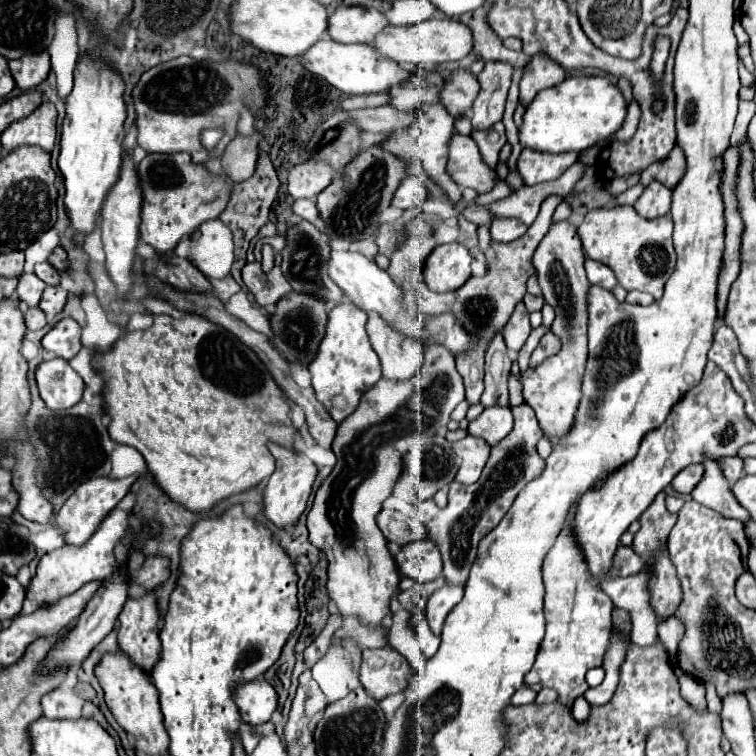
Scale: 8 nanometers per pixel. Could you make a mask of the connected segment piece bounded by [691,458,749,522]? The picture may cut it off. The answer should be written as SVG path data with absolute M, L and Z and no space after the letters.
M705 458L705 462L701 464L705 468L705 474L691 492L691 498L695 498L699 504L707 508L717 510L725 518L737 518L745 522L749 518L749 512L735 500L731 484L727 482L717 458Z

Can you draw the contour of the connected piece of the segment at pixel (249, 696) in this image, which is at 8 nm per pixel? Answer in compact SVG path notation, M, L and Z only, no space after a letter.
M259 678L255 682L247 682L245 686L237 686L235 704L243 722L259 726L269 722L273 712L277 710L277 692L271 684Z

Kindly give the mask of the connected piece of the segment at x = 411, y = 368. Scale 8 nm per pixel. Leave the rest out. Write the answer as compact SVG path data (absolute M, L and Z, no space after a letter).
M369 314L367 332L373 344L373 350L381 358L383 378L405 382L411 380L423 364L423 346L417 342L409 342L409 338L401 338L401 334L393 334L377 314Z

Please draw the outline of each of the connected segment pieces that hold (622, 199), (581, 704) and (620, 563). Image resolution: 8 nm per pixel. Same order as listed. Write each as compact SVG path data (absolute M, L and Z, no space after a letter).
M635 184L633 188L629 188L623 194L619 194L615 198L615 204L635 204L635 200L641 196L641 192L643 192L643 186L641 184Z
M584 696L578 697L573 704L572 715L580 723L584 722L590 713L590 706Z
M619 544L607 574L609 576L633 576L641 570L641 566L643 566L643 558L631 546Z

